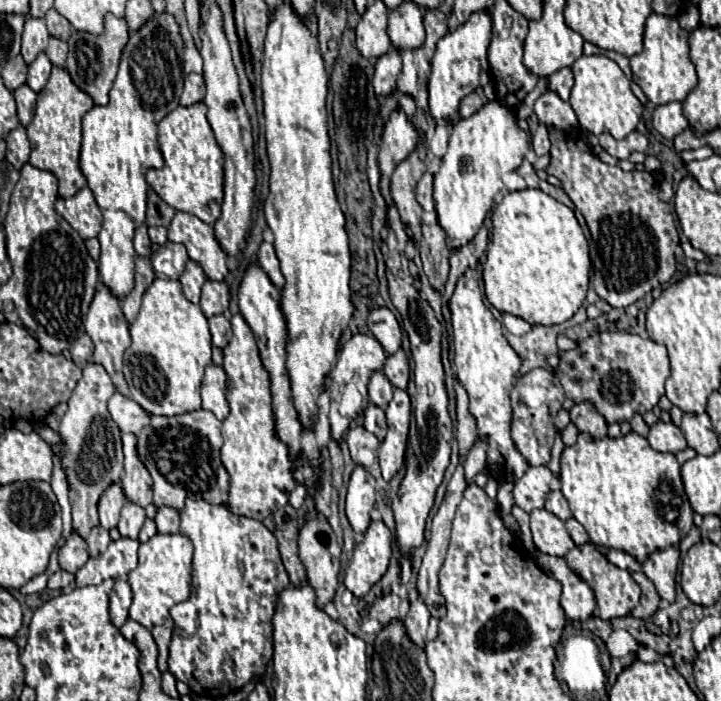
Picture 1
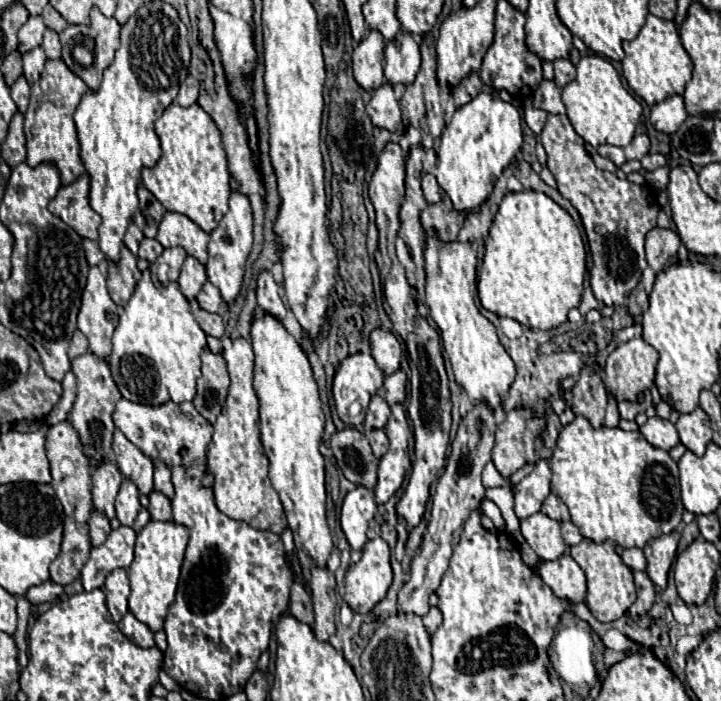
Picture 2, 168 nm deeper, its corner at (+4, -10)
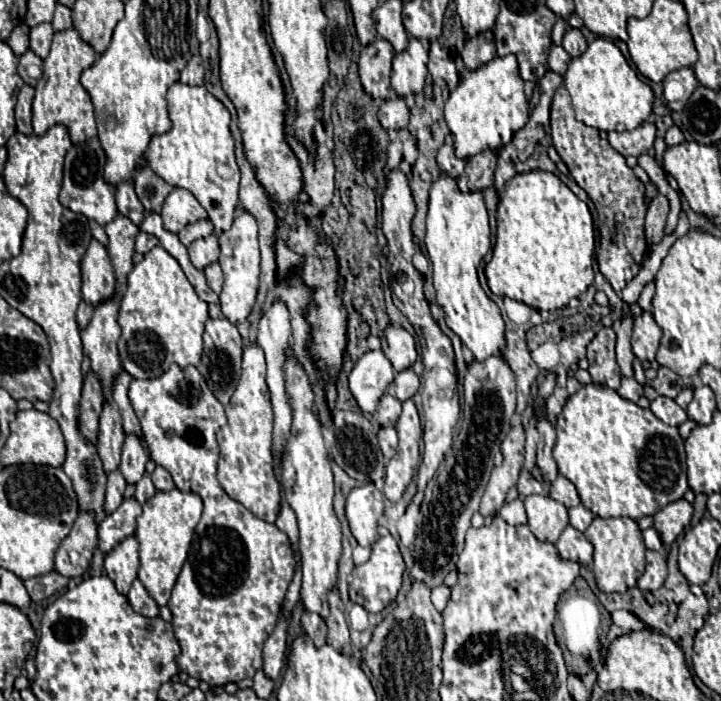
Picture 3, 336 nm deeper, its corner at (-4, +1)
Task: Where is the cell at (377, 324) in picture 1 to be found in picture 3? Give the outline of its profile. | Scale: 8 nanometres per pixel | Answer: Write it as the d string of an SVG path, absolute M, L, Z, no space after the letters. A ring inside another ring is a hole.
M389 325L383 333L383 353L393 363L395 371L403 371L417 359L415 339L399 325Z

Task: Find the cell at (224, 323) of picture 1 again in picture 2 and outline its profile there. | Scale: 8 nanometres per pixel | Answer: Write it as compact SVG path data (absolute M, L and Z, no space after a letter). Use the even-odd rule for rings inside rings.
M191 298L191 300L189 300L189 304L191 304L191 312L193 312L195 320L199 322L199 326L203 328L203 332L205 332L205 334L211 334L211 336L221 338L221 336L223 336L223 332L225 332L225 326L223 326L221 316L219 316L219 314L211 314L211 312L207 312L207 310L199 308L199 304L197 304L197 300L195 300L195 298Z

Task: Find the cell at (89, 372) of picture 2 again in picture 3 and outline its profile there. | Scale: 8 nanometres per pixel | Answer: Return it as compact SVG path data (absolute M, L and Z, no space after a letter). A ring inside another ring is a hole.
M115 295L113 299L97 305L91 323L87 325L87 329L81 331L83 353L91 359L91 371L99 375L105 401L111 399L115 377L123 371L117 355L117 341L121 337L121 329L117 325L117 311L119 297Z

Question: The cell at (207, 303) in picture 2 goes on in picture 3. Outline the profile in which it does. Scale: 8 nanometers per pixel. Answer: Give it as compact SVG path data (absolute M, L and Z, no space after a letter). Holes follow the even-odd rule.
M211 263L211 265L207 265L207 269L203 269L203 273L207 277L207 285L215 293L219 293L219 289L223 289L223 271L221 271L221 267L217 263Z

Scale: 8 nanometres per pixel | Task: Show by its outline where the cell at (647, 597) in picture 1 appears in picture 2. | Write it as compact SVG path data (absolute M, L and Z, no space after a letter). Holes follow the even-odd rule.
M635 572L635 586L637 586L637 600L631 606L631 612L637 616L643 616L651 610L657 590L655 590L655 584L651 582L651 578L647 576L647 572Z

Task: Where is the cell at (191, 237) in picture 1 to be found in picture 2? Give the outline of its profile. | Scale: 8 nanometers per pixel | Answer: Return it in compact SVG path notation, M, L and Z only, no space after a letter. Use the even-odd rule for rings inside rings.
M165 212L157 236L163 248L183 246L189 256L195 256L199 262L207 262L207 244L209 234L203 232L191 218L179 212Z

